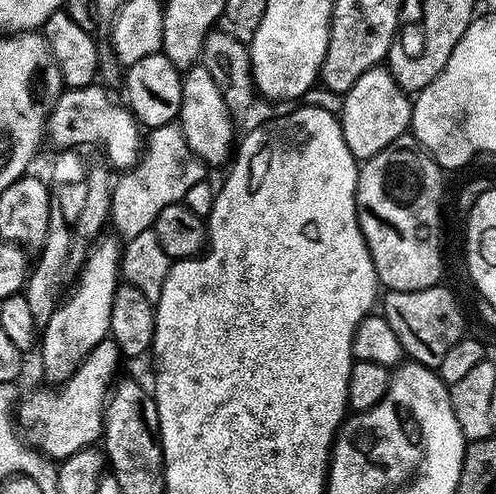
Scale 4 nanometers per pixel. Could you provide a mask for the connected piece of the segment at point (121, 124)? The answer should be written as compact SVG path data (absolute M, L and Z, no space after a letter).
M94 84L83 88L62 89L49 113L47 127L48 141L53 141L57 148L82 148L81 146L102 146L108 165L124 172L137 163L143 149L143 130L129 107L117 102L104 85Z

